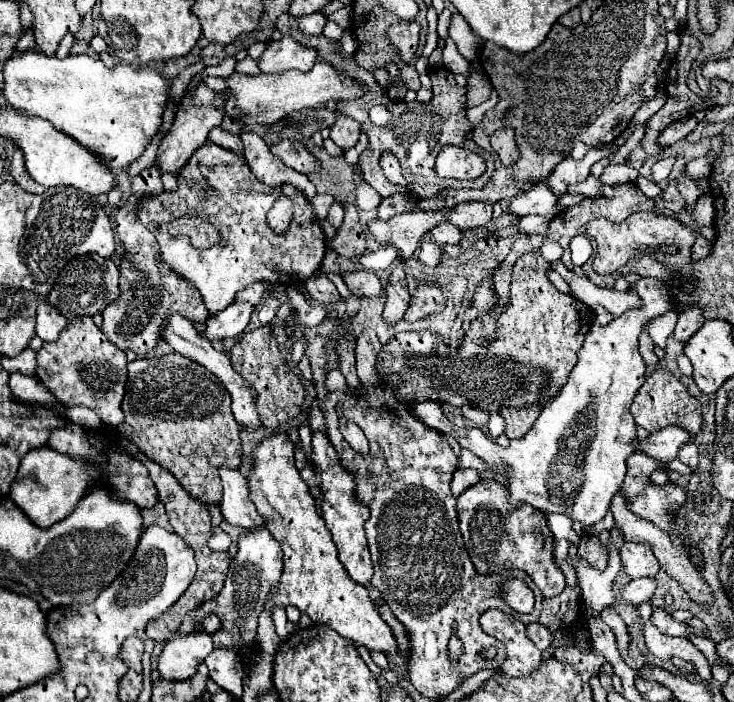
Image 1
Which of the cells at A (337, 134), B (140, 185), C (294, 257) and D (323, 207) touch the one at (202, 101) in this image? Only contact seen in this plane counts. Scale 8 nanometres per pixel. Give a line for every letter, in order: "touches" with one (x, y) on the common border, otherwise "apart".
A: apart
B: touches (158, 169)
C: touches (191, 156)
D: apart

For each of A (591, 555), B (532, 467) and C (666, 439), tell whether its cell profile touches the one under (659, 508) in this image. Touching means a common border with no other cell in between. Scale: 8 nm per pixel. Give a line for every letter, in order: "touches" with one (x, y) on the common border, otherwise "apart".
A: apart
B: touches (626, 469)
C: touches (648, 455)

